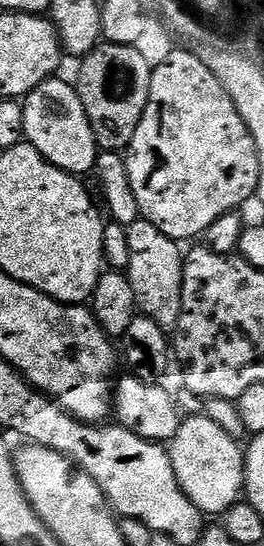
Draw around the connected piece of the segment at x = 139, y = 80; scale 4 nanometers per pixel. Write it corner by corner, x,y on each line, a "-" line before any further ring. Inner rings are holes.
105,42
99,43
97,48
94,48
81,61
82,69
78,72
78,80
76,79
76,87
78,89
78,97
84,106
84,110
88,114
88,122
92,126
92,134
94,140
98,143
99,149
104,152
122,152
130,147
132,142
132,134
136,134
136,126
140,126
140,118
144,114
144,106
148,106
148,90
150,89
150,74
152,71
151,61
146,61
146,56
141,52
141,47
133,44
108,44

